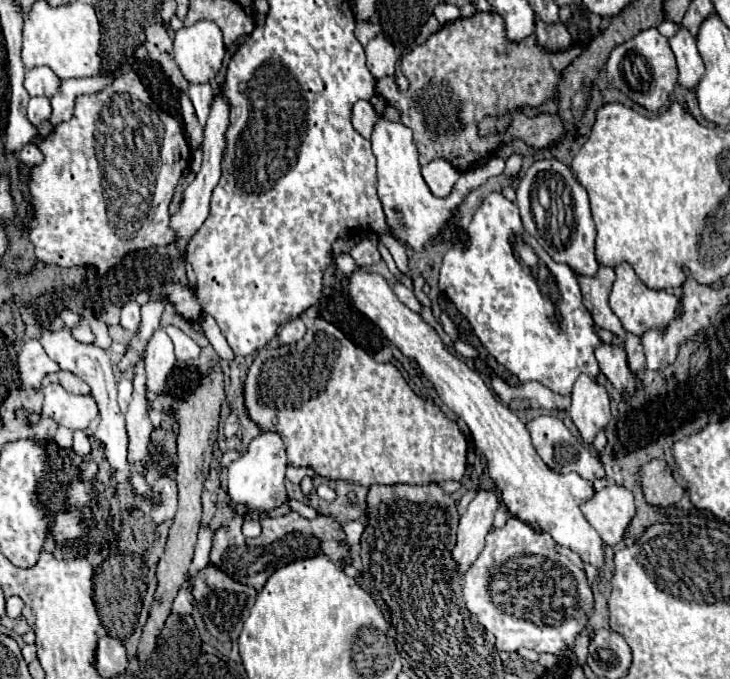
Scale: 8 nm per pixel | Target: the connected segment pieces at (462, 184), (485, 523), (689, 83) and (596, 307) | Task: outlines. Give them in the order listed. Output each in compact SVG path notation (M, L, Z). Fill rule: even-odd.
M375 93L371 97L371 105L375 109L377 115L377 123L373 127L371 133L371 145L373 145L373 155L377 157L377 191L379 191L379 199L383 203L383 211L387 217L387 225L391 227L391 233L401 241L407 243L413 249L423 249L427 245L427 241L435 235L441 233L441 229L447 225L447 221L451 219L451 213L455 209L455 205L461 203L461 199L475 187L479 187L481 183L485 183L489 177L503 173L505 169L505 161L501 157L491 157L483 167L473 169L469 173L463 173L461 179L455 183L453 191L449 197L439 199L435 197L427 183L421 177L421 167L417 161L417 147L413 141L413 131L397 121L387 121L383 111L387 107L387 101Z
M479 489L475 499L469 503L467 511L459 519L457 547L453 549L453 559L459 563L461 573L479 557L485 547L485 537L493 525L493 513L499 507L495 491Z
M679 27L679 31L669 39L669 47L677 59L679 85L685 89L695 89L705 71L701 55L695 47L695 37L685 27Z
M601 265L595 277L577 275L577 281L581 285L581 293L583 293L585 307L593 315L595 325L599 325L603 329L609 329L617 337L623 337L625 331L623 331L621 323L617 321L615 313L609 307L609 293L611 293L611 285L615 281L613 269Z

